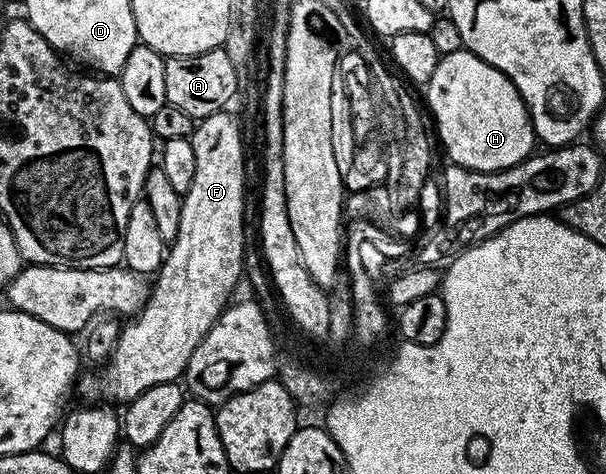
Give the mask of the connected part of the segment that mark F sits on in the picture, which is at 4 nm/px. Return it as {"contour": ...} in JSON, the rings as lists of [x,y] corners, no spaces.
{"contour":[[[220,112],[210,114],[209,117],[202,119],[194,127],[190,137],[193,146],[193,153],[196,156],[196,171],[193,174],[192,183],[189,184],[187,193],[182,195],[183,207],[181,208],[181,228],[177,228],[177,236],[175,241],[170,243],[169,249],[164,257],[163,265],[159,267],[153,278],[153,285],[150,287],[147,304],[142,311],[130,319],[128,326],[124,325],[119,331],[119,339],[116,342],[115,350],[112,351],[111,357],[102,363],[99,375],[84,373],[78,379],[77,390],[84,394],[87,398],[97,398],[93,400],[106,400],[111,404],[126,404],[132,402],[137,396],[141,396],[141,392],[145,392],[145,388],[153,388],[153,384],[165,384],[182,379],[187,372],[189,364],[189,356],[193,356],[193,352],[197,352],[197,344],[201,344],[201,340],[205,340],[205,336],[209,332],[209,328],[213,328],[213,324],[218,320],[219,315],[227,309],[232,301],[233,295],[237,287],[240,285],[241,279],[245,274],[245,243],[243,241],[243,180],[245,177],[245,149],[243,150],[243,141],[245,135],[241,129],[241,122],[238,117],[235,118],[228,112]]]}

